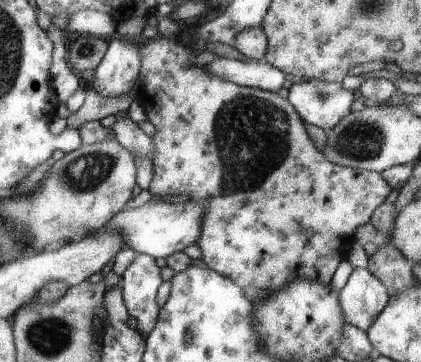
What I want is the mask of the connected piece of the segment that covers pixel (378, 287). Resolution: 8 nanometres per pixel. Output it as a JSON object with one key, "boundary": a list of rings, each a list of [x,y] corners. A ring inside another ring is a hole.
{"boundary":[[[367,268],[353,269],[339,292],[345,322],[367,332],[374,319],[386,308],[389,297],[385,284]]]}

